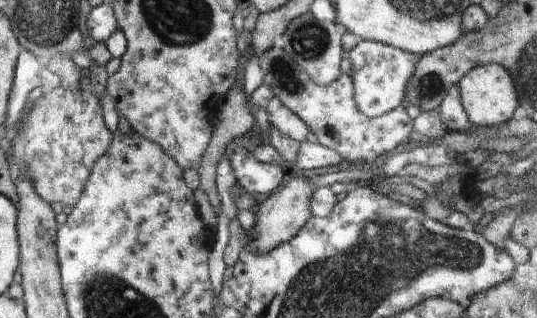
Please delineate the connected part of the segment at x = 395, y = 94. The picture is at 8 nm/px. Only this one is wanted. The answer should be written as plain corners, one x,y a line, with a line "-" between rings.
361,40
351,51
349,76
353,79
354,99
357,108
369,118
385,115
403,101
407,87
418,65
420,54
413,54
395,47
372,40

